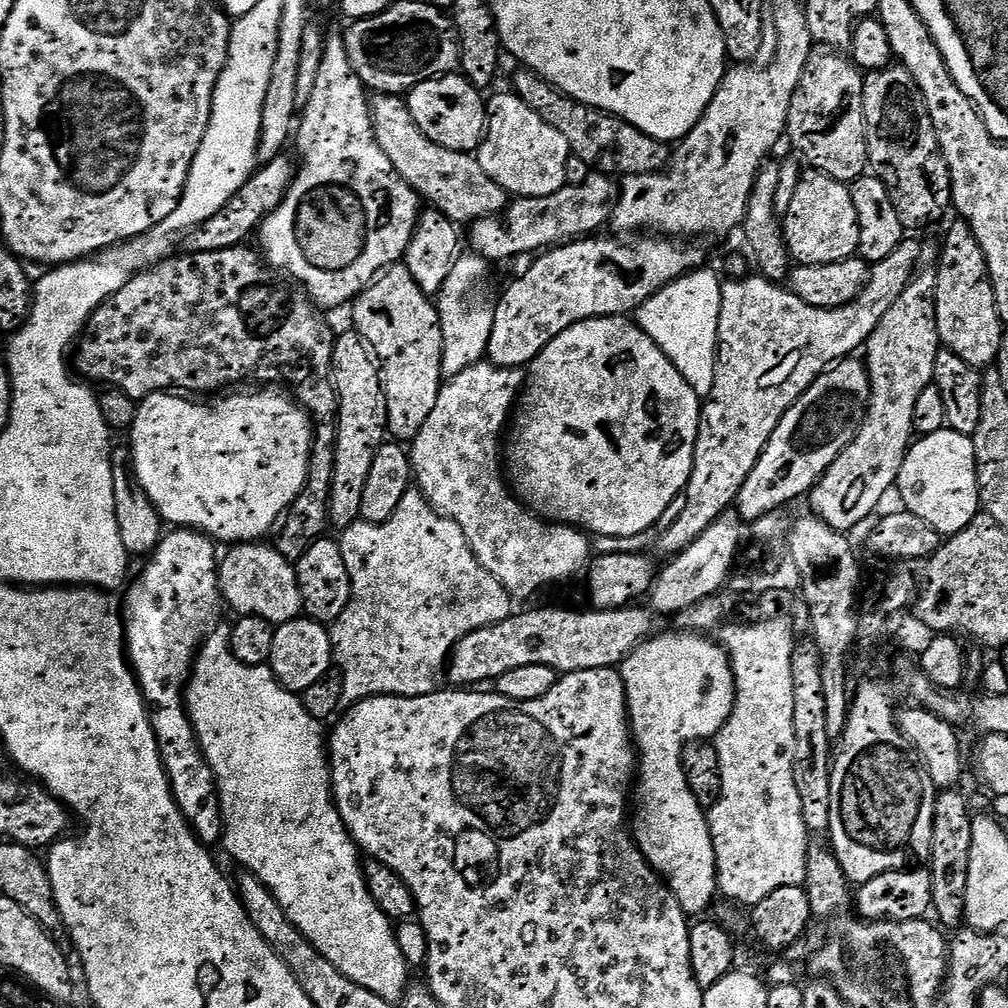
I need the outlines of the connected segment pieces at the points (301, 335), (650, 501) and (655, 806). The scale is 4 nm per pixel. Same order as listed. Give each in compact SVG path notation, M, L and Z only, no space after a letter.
M248 246L179 255L162 259L159 264L136 273L122 290L106 298L106 302L90 314L74 348L74 368L85 381L93 385L108 384L104 386L125 392L131 400L139 402L156 392L219 393L224 390L219 388L251 376L262 379L264 368L292 368L294 375L312 375L316 380L329 375L333 341L328 341L314 313L306 308L292 308L286 289L267 284L265 267L258 264Z
M603 316L593 320L583 320L570 330L562 330L554 342L550 342L533 358L530 371L518 396L520 408L515 413L516 433L512 436L512 445L506 448L506 480L517 500L529 512L553 523L571 526L577 530L596 536L640 536L648 532L656 523L665 519L668 507L677 503L678 497L688 484L696 431L700 425L701 397L685 384L676 367L665 358L654 341L646 336L628 316Z
M671 630L672 632L661 631L651 638L639 644L635 650L624 659L624 663L619 665L621 682L624 684L624 698L628 702L628 723L630 725L630 736L634 741L635 751L638 753L638 771L634 776L634 812L636 817L630 820L630 835L634 841L639 854L644 857L644 863L661 880L664 881L673 899L677 901L684 916L696 918L712 904L712 899L717 899L718 885L716 882L716 855L712 845L712 835L708 829L708 818L705 809L701 808L700 803L694 798L694 794L688 788L688 783L684 777L683 755L689 746L695 746L701 742L711 741L724 728L724 723L730 718L734 710L736 701L736 679L732 673L732 661L728 659L728 653L724 651L719 643L716 644L707 635L690 632L687 630Z

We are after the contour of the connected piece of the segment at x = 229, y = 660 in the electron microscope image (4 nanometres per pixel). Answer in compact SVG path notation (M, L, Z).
M227 643L220 644L217 648L206 648L195 661L194 671L191 673L190 683L186 689L186 707L188 716L192 720L192 729L196 731L196 738L200 741L200 749L204 752L204 760L214 774L216 790L220 794L220 813L224 816L222 848L225 848L241 864L239 866L241 869L253 872L257 879L270 889L286 918L343 976L350 978L358 986L370 990L375 996L385 1000L388 1005L399 1005L410 983L408 964L404 961L404 952L400 949L395 934L392 933L393 921L389 920L386 913L377 906L376 899L368 891L365 877L363 875L360 877L361 853L352 843L351 836L345 832L344 823L340 821L340 816L336 813L335 803L330 802L330 784L326 779L326 769L330 761L326 755L325 733L320 733L321 721L310 718L310 714L306 714L301 697L282 687L272 675L271 667L240 663L233 656L231 647Z

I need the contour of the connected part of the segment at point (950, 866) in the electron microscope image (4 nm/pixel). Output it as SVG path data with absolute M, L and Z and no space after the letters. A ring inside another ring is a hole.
M944 790L936 797L934 826L932 827L932 907L935 919L945 929L956 930L965 923L964 899L966 898L967 866L970 857L971 822L973 813L960 790ZM944 924L945 925L944 925ZM948 927L948 928L947 928Z

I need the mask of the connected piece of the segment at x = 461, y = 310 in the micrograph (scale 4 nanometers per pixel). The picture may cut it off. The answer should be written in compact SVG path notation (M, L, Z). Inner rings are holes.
M475 254L461 255L453 264L438 297L442 347L440 349L440 375L451 378L471 364L479 364L487 349L489 326L492 324L492 308L489 305L468 305L468 295L488 276L489 261Z

